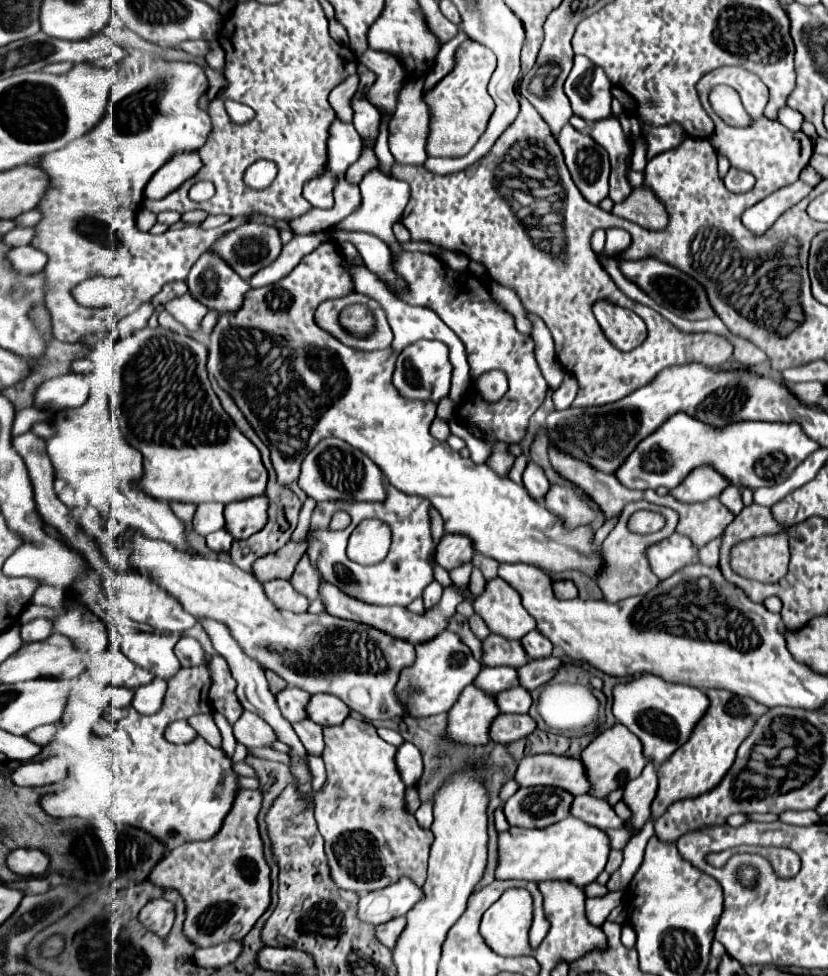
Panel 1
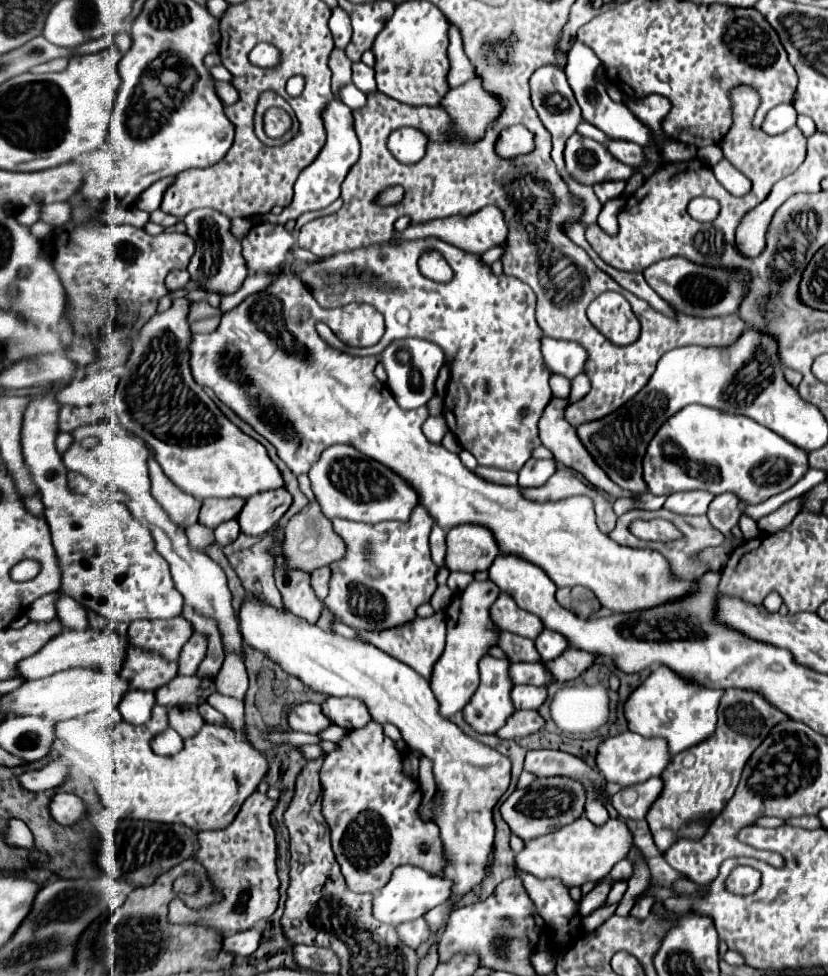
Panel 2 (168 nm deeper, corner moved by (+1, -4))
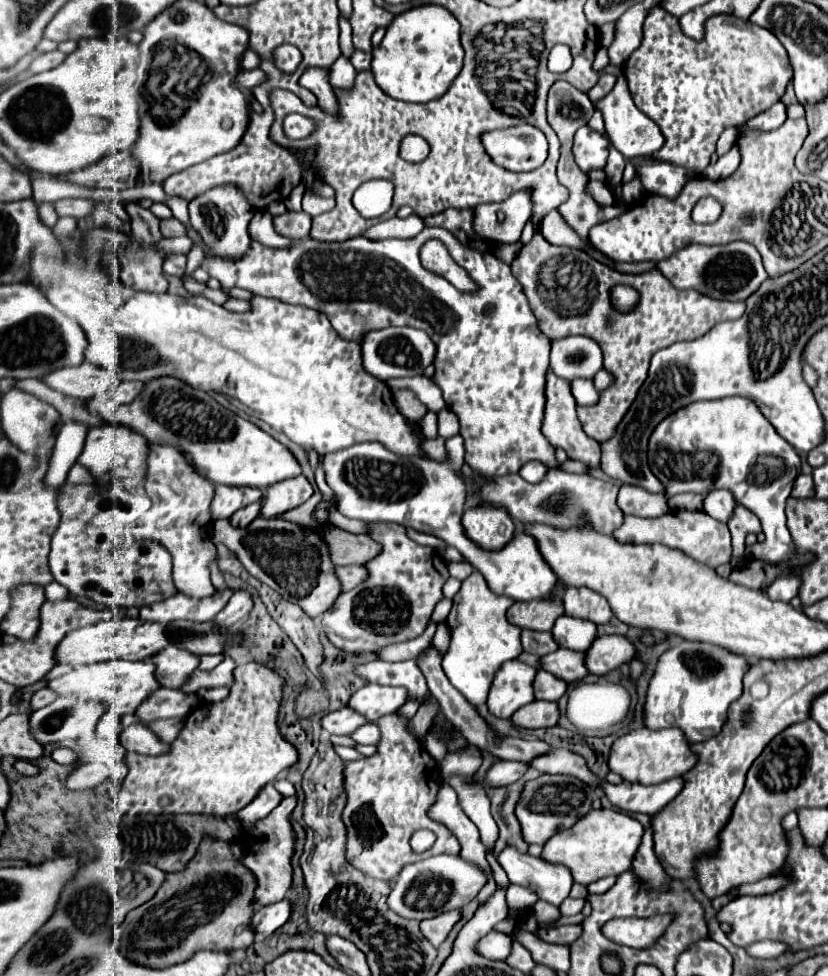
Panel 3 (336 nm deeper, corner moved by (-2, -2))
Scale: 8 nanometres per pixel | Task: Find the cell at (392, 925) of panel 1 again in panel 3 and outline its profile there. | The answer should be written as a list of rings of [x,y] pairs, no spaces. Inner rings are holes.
[[[450,910],[450,912],[444,912],[444,914],[438,914],[436,918],[428,918],[428,920],[422,920],[420,922],[420,932],[424,934],[424,938],[428,938],[428,942],[432,946],[440,946],[448,932],[452,930],[452,926],[460,920],[460,912],[458,910]]]

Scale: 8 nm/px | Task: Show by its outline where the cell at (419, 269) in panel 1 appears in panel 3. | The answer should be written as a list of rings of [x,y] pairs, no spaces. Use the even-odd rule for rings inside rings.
[[[428,226],[418,236],[408,240],[370,240],[358,236],[332,246],[326,242],[312,242],[310,238],[306,238],[298,244],[292,244],[292,248],[286,250],[274,250],[258,242],[252,242],[248,254],[244,254],[240,262],[220,262],[220,258],[206,258],[206,268],[210,276],[220,280],[224,290],[236,286],[252,294],[272,296],[280,298],[282,302],[292,302],[320,310],[328,316],[332,328],[338,332],[340,338],[358,344],[362,344],[364,334],[388,326],[406,324],[424,330],[438,346],[434,362],[436,374],[432,380],[440,386],[446,406],[460,420],[460,436],[464,438],[466,464],[476,474],[486,474],[492,478],[516,474],[530,460],[540,460],[548,466],[558,466],[554,458],[554,448],[542,434],[550,340],[538,328],[528,298],[524,296],[520,282],[512,276],[510,266],[494,254],[462,244],[446,228]],[[428,238],[438,238],[446,244],[456,264],[466,268],[468,276],[474,280],[474,292],[460,292],[444,278],[420,266],[418,250]]]

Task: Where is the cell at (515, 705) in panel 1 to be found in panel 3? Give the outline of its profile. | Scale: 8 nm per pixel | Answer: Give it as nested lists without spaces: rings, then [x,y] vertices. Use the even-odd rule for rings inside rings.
[[[538,670],[536,678],[534,678],[534,696],[536,700],[546,700],[546,702],[556,702],[564,692],[566,692],[566,682],[558,680],[556,676],[544,672],[544,670]]]

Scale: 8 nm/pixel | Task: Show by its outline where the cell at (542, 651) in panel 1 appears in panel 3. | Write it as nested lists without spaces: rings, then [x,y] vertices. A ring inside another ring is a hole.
[[[564,614],[556,620],[552,628],[552,636],[560,648],[584,652],[596,638],[596,624],[582,620],[582,618],[568,618]]]

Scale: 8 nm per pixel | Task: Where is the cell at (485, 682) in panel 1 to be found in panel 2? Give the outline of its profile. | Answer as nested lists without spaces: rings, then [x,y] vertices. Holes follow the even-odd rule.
[[[517,662],[509,666],[509,676],[513,684],[535,684],[535,686],[549,686],[553,684],[551,672],[545,668],[545,662]]]

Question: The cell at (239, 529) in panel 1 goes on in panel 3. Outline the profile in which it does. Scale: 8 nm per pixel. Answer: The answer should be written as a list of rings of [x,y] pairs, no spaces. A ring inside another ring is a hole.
[[[304,476],[276,482],[266,488],[266,494],[262,498],[260,516],[278,518],[280,514],[304,504],[310,496],[312,496],[312,486]]]

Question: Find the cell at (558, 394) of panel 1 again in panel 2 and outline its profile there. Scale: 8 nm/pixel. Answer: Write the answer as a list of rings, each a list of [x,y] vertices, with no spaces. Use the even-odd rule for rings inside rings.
[[[585,374],[577,376],[575,380],[571,380],[571,384],[573,384],[573,392],[571,392],[571,396],[569,396],[571,402],[583,398],[583,396],[589,392],[589,388],[591,388],[591,380],[589,380],[589,376],[585,376]]]

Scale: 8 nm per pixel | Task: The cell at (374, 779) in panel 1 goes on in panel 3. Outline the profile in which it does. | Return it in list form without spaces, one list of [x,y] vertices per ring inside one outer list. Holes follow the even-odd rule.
[[[396,714],[384,716],[378,720],[378,728],[380,742],[376,744],[376,754],[346,762],[344,766],[344,788],[348,796],[342,812],[348,832],[346,860],[370,878],[394,880],[406,864],[438,854],[460,854],[460,842],[446,826],[430,820],[426,814],[440,788],[436,760],[428,756],[412,734],[406,734],[404,718],[398,718]],[[420,828],[436,832],[438,842],[432,850],[414,854],[410,848],[410,836]]]

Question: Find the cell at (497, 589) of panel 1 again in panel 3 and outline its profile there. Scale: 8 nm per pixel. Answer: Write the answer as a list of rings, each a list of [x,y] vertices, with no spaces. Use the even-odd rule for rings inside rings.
[[[558,584],[556,600],[532,600],[532,602],[514,602],[506,618],[510,624],[518,628],[528,628],[528,630],[538,630],[538,632],[550,632],[556,618],[564,614],[564,606],[560,602],[562,594],[562,584]]]

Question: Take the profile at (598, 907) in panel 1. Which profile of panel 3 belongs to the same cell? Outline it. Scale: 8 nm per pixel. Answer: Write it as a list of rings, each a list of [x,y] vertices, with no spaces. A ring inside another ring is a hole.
[[[616,876],[600,878],[600,880],[592,882],[592,884],[588,884],[588,892],[590,892],[590,894],[604,894],[604,892],[608,892],[608,890],[614,886],[614,882],[616,882]]]

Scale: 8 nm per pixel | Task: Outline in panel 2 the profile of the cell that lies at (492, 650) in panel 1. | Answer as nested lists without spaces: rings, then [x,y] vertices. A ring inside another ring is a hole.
[[[501,631],[499,646],[507,652],[511,662],[537,662],[539,660],[535,642],[529,638],[517,636],[513,632]]]

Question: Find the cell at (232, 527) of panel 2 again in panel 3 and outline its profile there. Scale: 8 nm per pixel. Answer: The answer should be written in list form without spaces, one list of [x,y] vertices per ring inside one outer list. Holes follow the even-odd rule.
[[[254,502],[252,506],[246,506],[244,510],[238,510],[236,514],[232,514],[230,524],[236,528],[246,528],[248,522],[252,522],[258,514],[260,514],[260,502]]]

